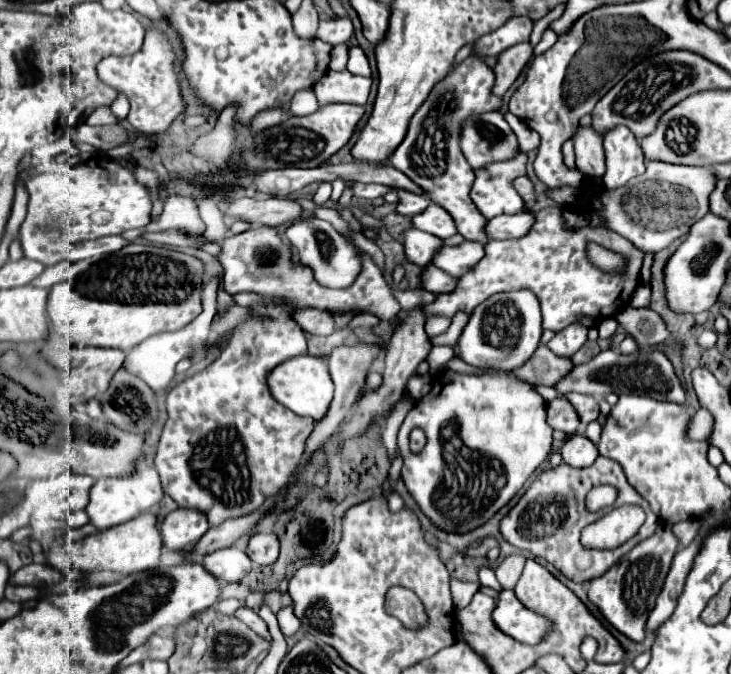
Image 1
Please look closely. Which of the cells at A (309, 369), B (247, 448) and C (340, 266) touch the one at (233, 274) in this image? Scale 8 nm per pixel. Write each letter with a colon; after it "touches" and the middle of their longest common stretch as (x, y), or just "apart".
A: apart
B: touches (279, 302)
C: touches (312, 269)

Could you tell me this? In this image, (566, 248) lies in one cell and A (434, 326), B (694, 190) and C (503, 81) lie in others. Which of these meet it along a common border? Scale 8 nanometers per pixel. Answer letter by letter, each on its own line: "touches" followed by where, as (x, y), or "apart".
A: touches (439, 315)
B: touches (626, 240)
C: apart

